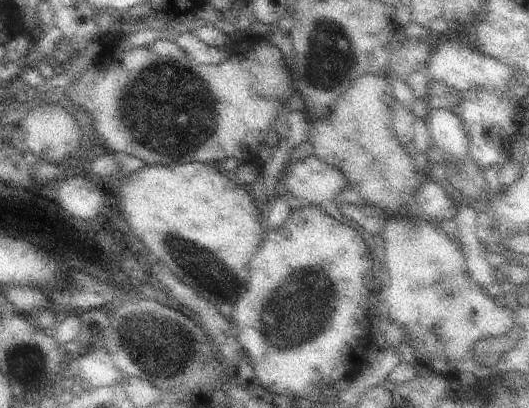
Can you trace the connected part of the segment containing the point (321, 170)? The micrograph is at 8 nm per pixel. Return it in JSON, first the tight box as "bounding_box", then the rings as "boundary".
{"bounding_box":[280,155,346,205],"boundary":[[[316,155],[302,161],[290,161],[286,173],[280,175],[294,205],[320,205],[324,201],[334,201],[346,185],[344,175]]]}

